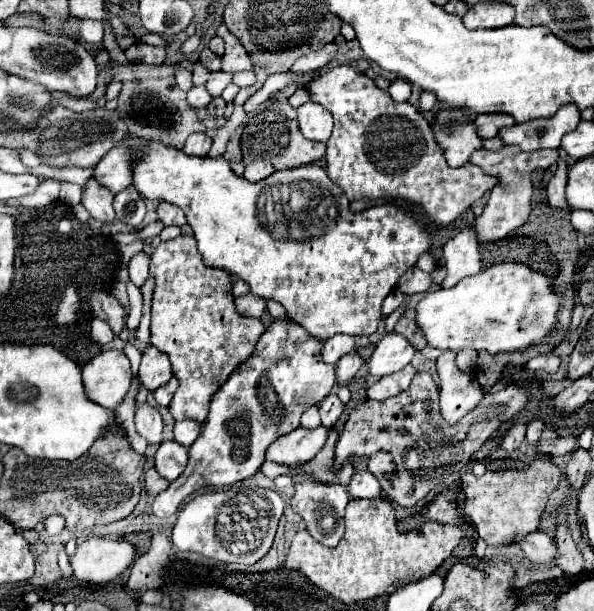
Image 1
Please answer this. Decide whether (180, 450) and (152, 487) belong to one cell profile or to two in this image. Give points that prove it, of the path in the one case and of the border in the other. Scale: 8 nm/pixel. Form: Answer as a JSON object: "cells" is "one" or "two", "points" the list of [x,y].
{"cells":"two","points":[[152,464],[156,467],[156,470],[159,472],[159,475],[161,475],[162,478],[168,479],[170,482]]}

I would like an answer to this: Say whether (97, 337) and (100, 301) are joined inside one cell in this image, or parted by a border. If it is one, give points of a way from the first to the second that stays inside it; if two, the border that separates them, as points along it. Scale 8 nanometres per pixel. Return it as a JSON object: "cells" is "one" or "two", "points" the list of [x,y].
{"cells":"two","points":[[91,317],[102,319],[105,323],[108,323],[111,326],[111,329],[115,332],[116,336]]}

